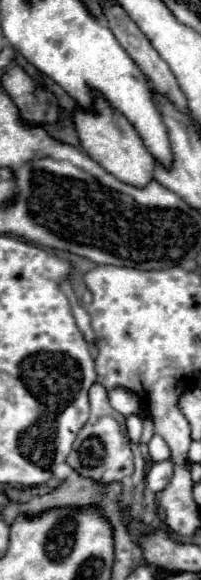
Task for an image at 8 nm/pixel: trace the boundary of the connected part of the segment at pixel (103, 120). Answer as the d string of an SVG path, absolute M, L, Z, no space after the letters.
M101 98L97 100L95 112L79 108L73 120L75 120L79 140L81 140L81 150L87 152L101 168L105 168L109 174L113 174L121 182L127 182L139 188L147 186L153 180L153 168L155 168L153 156L147 152L147 148L143 146L135 128L127 122L127 118L123 118L123 114L111 108L105 100Z

